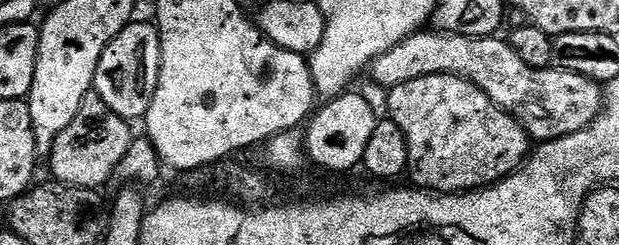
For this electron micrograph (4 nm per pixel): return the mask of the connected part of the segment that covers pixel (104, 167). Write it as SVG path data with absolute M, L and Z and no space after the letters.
M91 92L80 104L80 112L52 144L48 161L53 181L63 182L65 186L88 188L101 191L106 181L114 178L114 170L124 160L128 148L134 142L135 131L130 131L131 123L127 119L107 111L100 95Z

